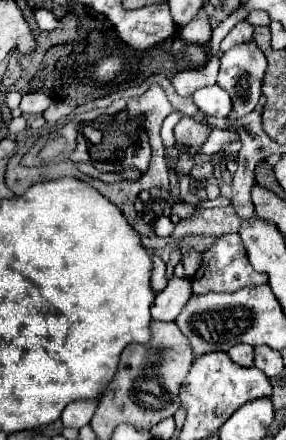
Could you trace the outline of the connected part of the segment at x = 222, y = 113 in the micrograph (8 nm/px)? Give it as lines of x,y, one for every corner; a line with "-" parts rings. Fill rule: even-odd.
216,84
198,88
194,92
194,104
206,116
216,116
216,118
226,118
232,110
232,100
230,100
228,92

